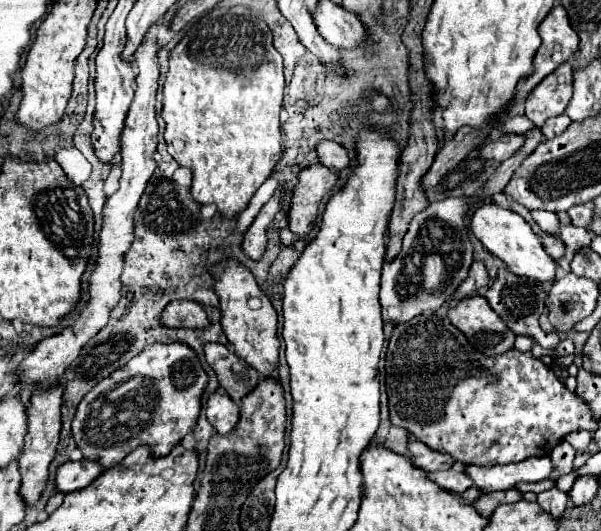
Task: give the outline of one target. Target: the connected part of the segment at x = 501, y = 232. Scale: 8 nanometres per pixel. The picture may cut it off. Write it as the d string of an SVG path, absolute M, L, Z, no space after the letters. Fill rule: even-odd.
M485 202L473 212L469 226L471 226L471 232L481 240L481 244L493 256L501 258L513 274L519 274L519 276L525 276L531 280L539 280L539 282L545 282L545 280L553 282L555 280L557 266L555 266L553 258L545 252L537 234L531 230L531 226L525 222L525 218L519 216L517 212L497 206L495 202Z

